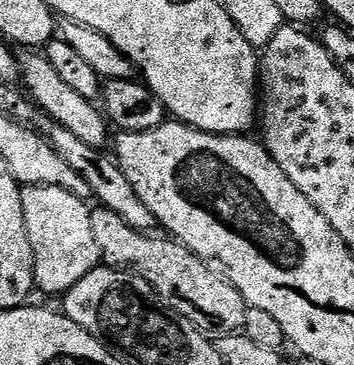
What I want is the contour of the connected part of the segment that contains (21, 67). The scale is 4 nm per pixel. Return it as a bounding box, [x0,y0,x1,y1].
[18,51,110,149]

